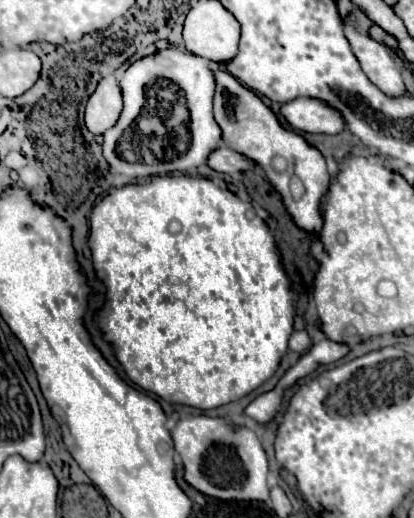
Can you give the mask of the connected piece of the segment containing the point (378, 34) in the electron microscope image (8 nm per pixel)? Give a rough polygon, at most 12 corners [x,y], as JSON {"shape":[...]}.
{"shape":[[372,26],[368,34],[374,40],[396,48],[396,40],[382,28]]}

